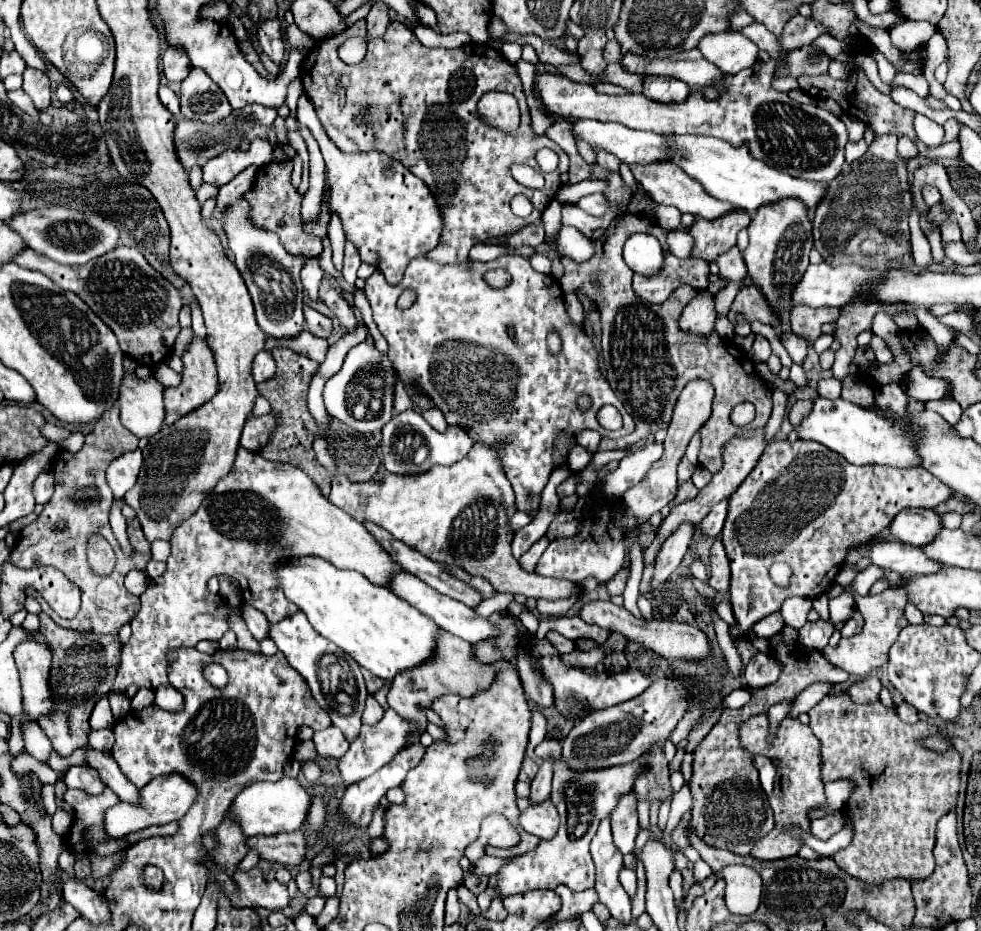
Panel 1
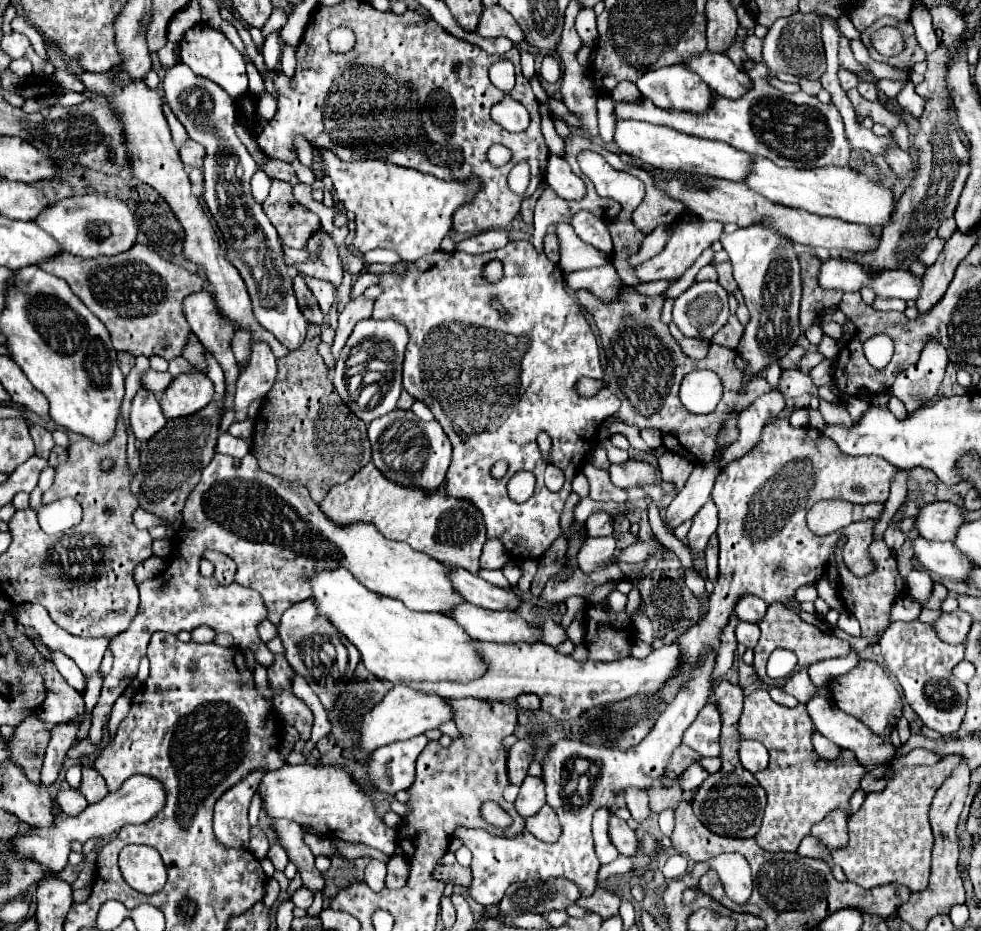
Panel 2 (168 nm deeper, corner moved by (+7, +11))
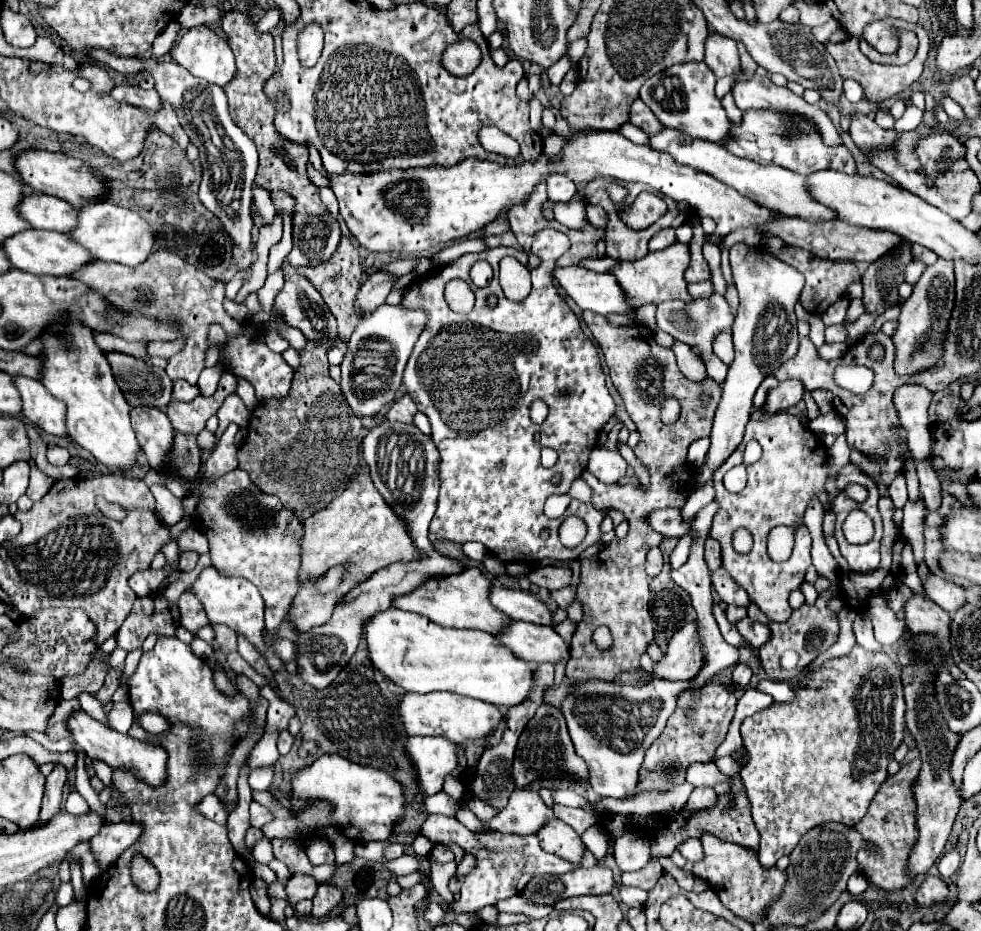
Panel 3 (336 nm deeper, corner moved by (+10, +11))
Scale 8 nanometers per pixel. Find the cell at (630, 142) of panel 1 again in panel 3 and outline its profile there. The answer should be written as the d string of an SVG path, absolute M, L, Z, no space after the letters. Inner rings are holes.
M665 129L649 135L649 147L655 151L663 151L675 159L675 163L683 163L689 167L695 167L699 171L707 171L707 175L715 175L715 179L735 187L741 195L747 195L749 199L755 199L759 205L781 211L785 215L799 215L809 221L819 221L819 219L835 219L835 211L829 207L817 203L815 199L809 197L805 177L797 175L789 169L783 169L779 165L761 165L749 159L741 159L737 155L731 155L725 147L717 143L703 143L703 139L691 139L691 135L683 135L683 131L671 131Z

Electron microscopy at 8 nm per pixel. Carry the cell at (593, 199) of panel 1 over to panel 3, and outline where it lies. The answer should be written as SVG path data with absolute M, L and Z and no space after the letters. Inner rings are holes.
M549 175L547 177L547 193L549 199L553 201L571 201L571 197L575 195L575 183L571 183L571 179L567 179L565 175Z

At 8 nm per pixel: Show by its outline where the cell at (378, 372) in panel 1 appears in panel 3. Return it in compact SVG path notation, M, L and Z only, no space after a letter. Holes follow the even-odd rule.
M383 305L373 313L363 315L359 327L355 327L341 363L341 391L349 407L365 421L365 427L371 427L375 415L389 407L395 401L395 395L399 395L405 363L425 323L427 317L423 311Z

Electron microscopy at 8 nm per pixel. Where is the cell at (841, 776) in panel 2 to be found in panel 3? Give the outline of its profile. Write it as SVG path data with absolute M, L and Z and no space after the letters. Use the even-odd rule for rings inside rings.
M855 647L847 657L831 659L811 677L799 679L795 691L795 701L773 701L769 707L747 717L741 725L743 745L751 755L749 765L741 769L741 777L751 801L753 821L761 835L759 861L765 867L789 855L799 843L799 837L815 825L837 821L853 827L865 815L873 795L885 781L889 755L893 755L903 741L905 699L901 669L887 653L869 653Z

